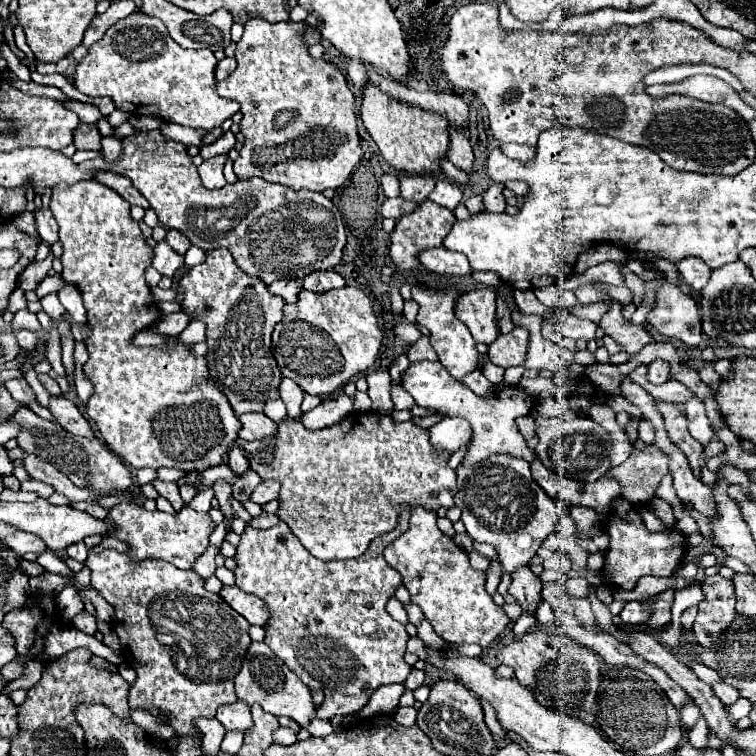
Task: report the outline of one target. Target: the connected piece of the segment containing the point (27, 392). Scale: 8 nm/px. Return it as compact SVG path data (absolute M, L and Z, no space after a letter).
M25 379L5 381L5 389L11 393L11 397L15 397L15 401L19 401L19 403L23 403L23 405L29 405L31 401L37 401L31 385L29 385Z

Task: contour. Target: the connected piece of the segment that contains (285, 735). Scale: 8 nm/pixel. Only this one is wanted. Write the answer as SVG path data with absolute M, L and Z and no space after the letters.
M279 727L275 733L273 733L273 739L277 743L283 743L283 745L291 745L297 741L297 733L293 729L287 729L287 727Z

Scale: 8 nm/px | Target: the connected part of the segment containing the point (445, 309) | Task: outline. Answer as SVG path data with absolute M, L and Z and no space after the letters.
M413 287L411 293L413 293L413 299L419 303L419 313L417 313L419 327L425 329L439 361L459 381L463 375L471 373L479 365L479 353L475 349L475 341L469 333L469 329L455 317L455 311L453 311L459 291L431 291L431 289L423 289L423 287Z

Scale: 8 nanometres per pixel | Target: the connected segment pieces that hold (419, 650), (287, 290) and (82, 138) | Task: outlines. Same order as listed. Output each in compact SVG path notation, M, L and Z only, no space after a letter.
M411 637L411 639L409 639L407 651L415 653L415 655L419 655L419 659L427 661L427 649L425 649L425 643L423 643L419 637Z
M295 279L289 281L273 281L269 285L269 291L283 297L285 303L295 303L297 301L297 293L299 293L299 283Z
M81 123L79 129L75 129L75 137L73 137L73 145L77 149L93 149L93 151L101 151L101 133L97 129L97 125L85 125Z

